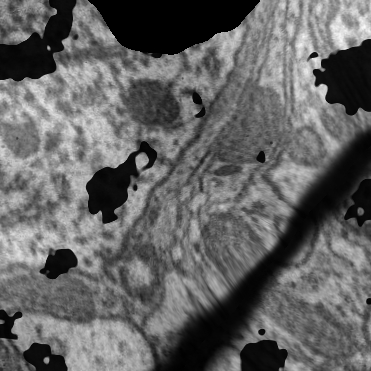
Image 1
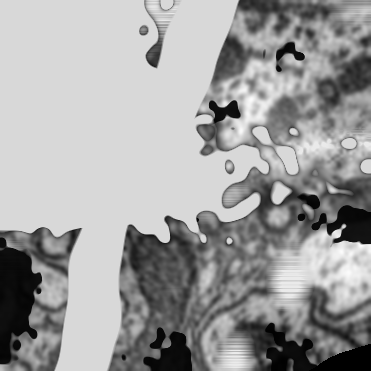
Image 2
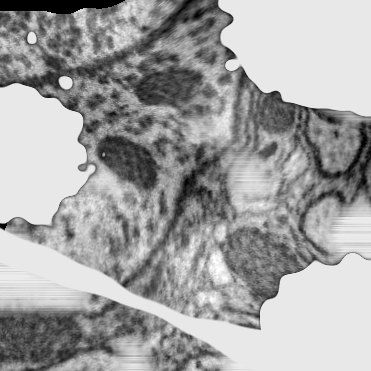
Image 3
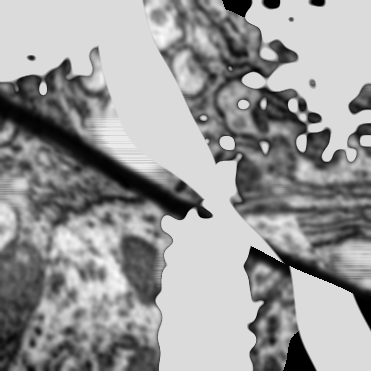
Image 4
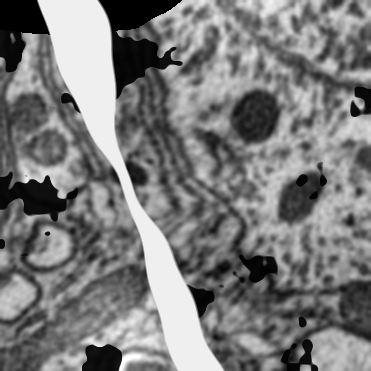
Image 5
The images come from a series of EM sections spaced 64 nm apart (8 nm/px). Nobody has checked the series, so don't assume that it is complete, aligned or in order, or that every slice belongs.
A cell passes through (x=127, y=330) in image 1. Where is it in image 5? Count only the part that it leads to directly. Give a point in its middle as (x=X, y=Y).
(x=334, y=359)

